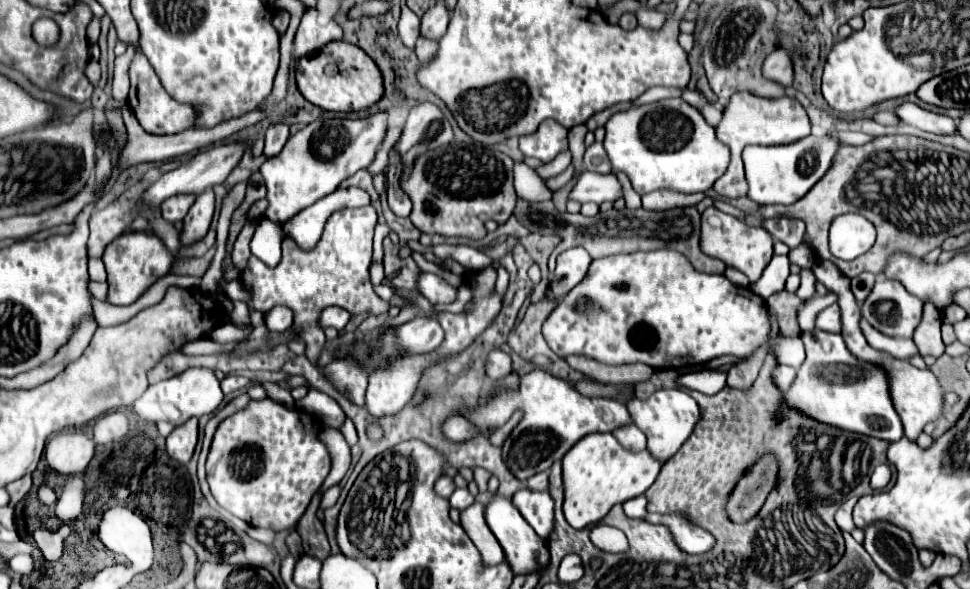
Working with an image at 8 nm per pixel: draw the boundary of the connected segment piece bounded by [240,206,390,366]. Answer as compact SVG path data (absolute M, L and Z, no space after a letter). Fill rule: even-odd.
M374 206L344 208L334 212L324 228L318 246L312 252L302 252L292 238L282 240L282 262L276 268L266 266L258 258L250 258L248 266L240 274L242 286L250 292L248 312L266 312L272 306L288 306L292 310L293 328L300 330L300 340L306 342L306 356L317 366L324 348L326 336L316 326L320 312L326 306L340 306L350 314L384 314L390 304L376 296L370 284L370 262L372 262L372 238L378 216Z

